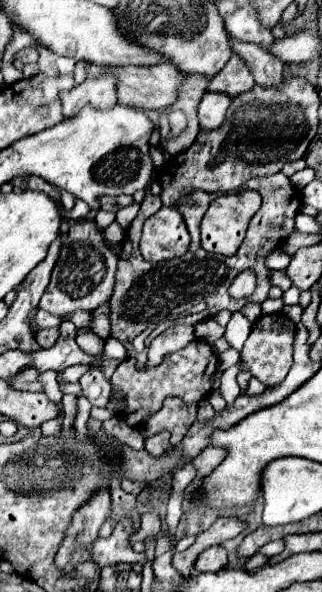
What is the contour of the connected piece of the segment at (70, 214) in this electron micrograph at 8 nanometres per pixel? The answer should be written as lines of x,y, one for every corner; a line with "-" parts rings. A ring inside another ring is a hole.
76,199
74,209
72,209
72,211
64,211
64,217
66,217
66,219
88,219
90,211
92,211
92,209
90,209
84,201

